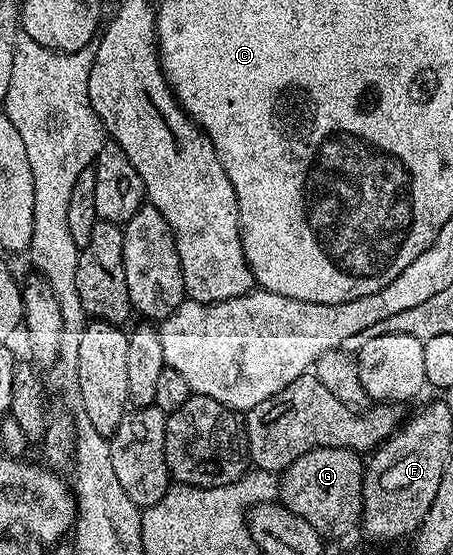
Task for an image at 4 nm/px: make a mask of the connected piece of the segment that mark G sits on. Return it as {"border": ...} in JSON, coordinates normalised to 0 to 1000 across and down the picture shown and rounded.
{"border":[[[695,807],[651,829],[616,861],[616,890],[642,923],[669,930],[709,960],[711,971],[753,969],[797,939],[797,874],[806,863],[801,825],[790,813]]]}

